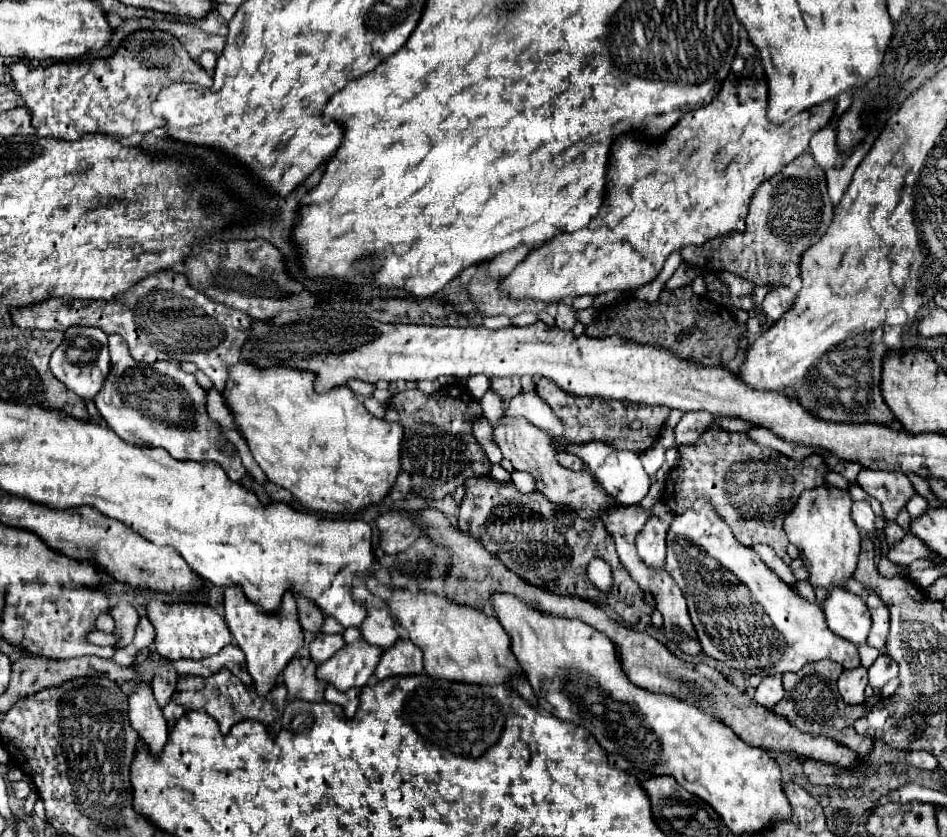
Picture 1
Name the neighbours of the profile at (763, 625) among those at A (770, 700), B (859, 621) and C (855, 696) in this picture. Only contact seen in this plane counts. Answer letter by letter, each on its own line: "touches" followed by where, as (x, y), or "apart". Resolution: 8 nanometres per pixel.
A: touches (772, 675)
B: touches (846, 639)
C: touches (851, 668)

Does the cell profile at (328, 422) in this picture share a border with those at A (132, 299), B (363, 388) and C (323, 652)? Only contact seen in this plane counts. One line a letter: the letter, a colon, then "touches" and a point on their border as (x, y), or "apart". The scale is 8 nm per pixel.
A: touches (227, 374)
B: touches (353, 391)
C: apart

